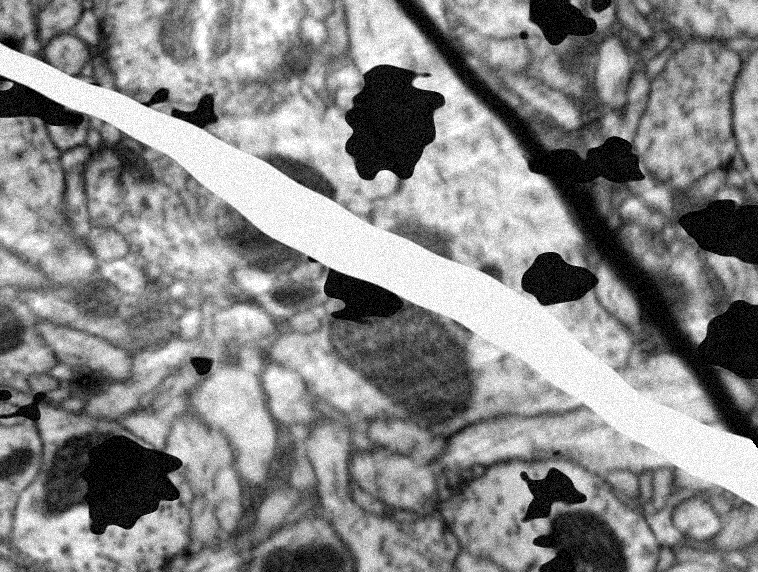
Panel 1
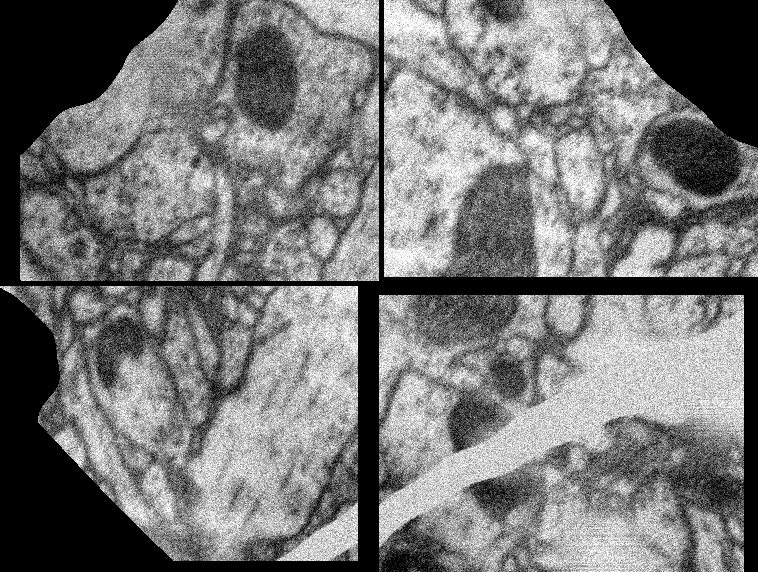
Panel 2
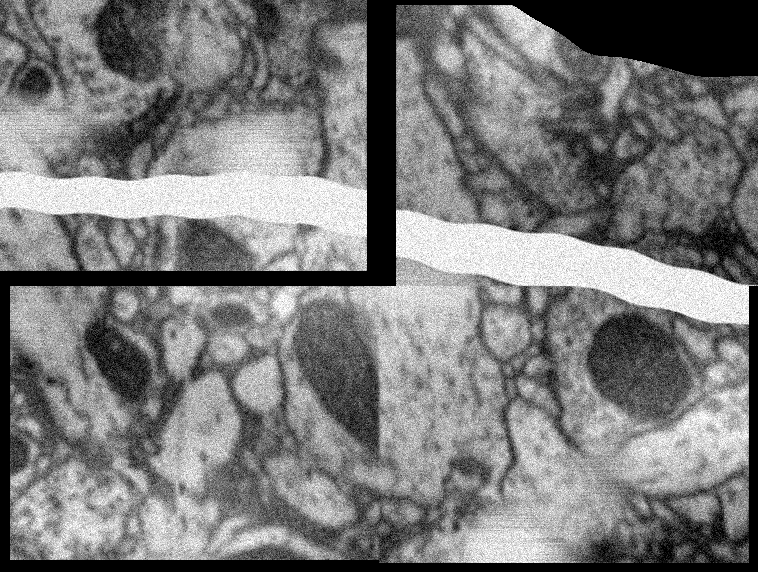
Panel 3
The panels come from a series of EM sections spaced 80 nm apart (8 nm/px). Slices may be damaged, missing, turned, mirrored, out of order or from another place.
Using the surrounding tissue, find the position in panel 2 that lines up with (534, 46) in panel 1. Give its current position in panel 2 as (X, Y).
(165, 338)

